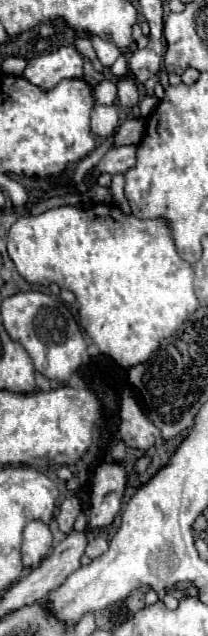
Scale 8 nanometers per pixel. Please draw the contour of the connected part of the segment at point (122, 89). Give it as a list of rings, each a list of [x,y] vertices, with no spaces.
[[[120,79],[116,83],[116,87],[118,87],[118,103],[122,107],[134,107],[134,105],[138,105],[138,97],[140,95],[138,95],[138,87],[136,87],[134,81]]]

